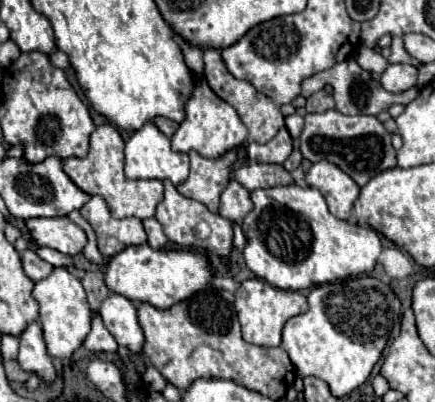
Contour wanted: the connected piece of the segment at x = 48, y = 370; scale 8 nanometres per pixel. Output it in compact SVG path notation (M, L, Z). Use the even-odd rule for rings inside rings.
M31 323L23 335L19 337L21 341L21 349L17 355L17 363L23 371L35 373L43 383L51 385L57 379L57 369L53 365L51 355L47 353L45 341L43 341L43 331L39 327L39 323Z

